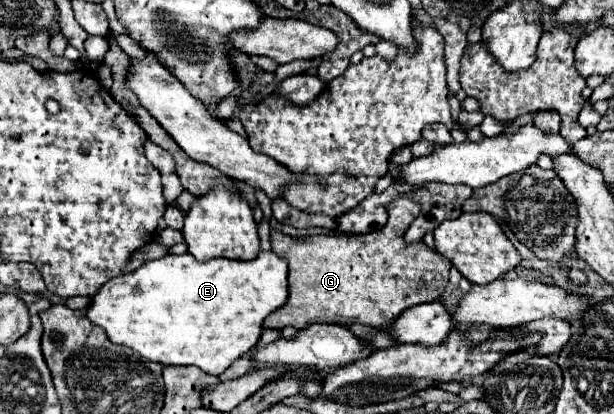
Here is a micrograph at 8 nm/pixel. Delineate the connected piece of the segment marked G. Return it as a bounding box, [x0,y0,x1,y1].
[263,198,451,330]

